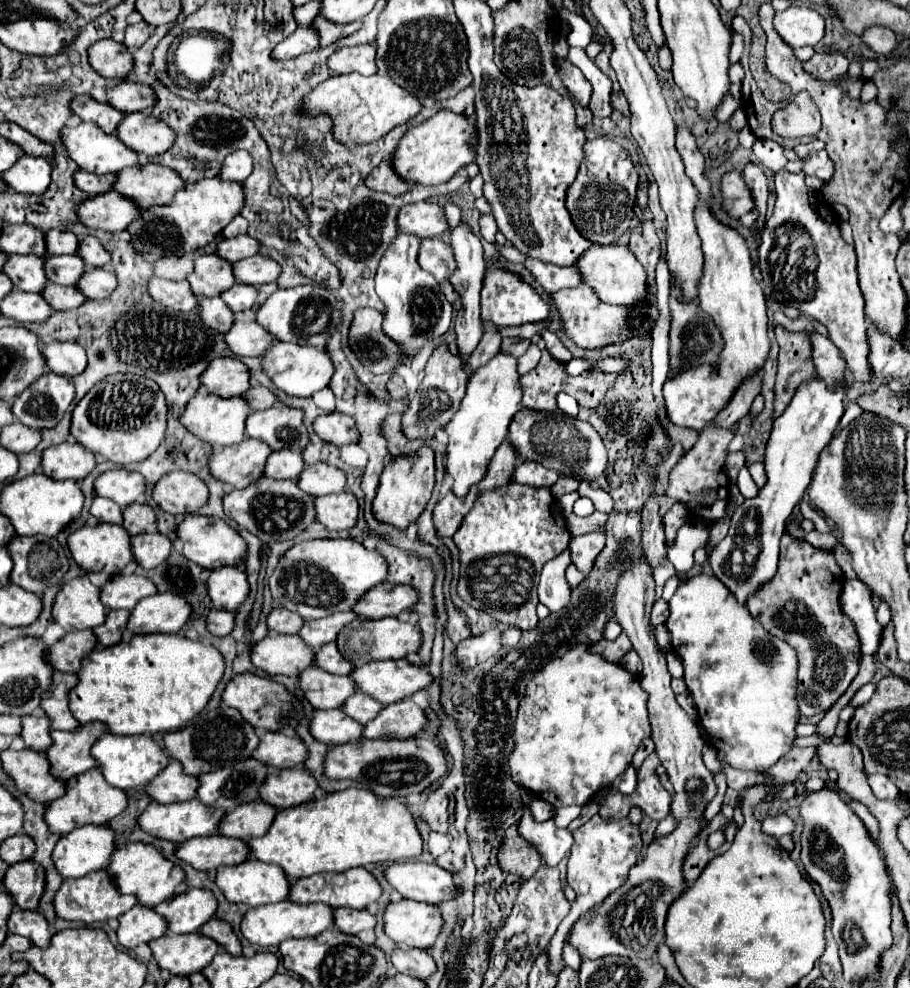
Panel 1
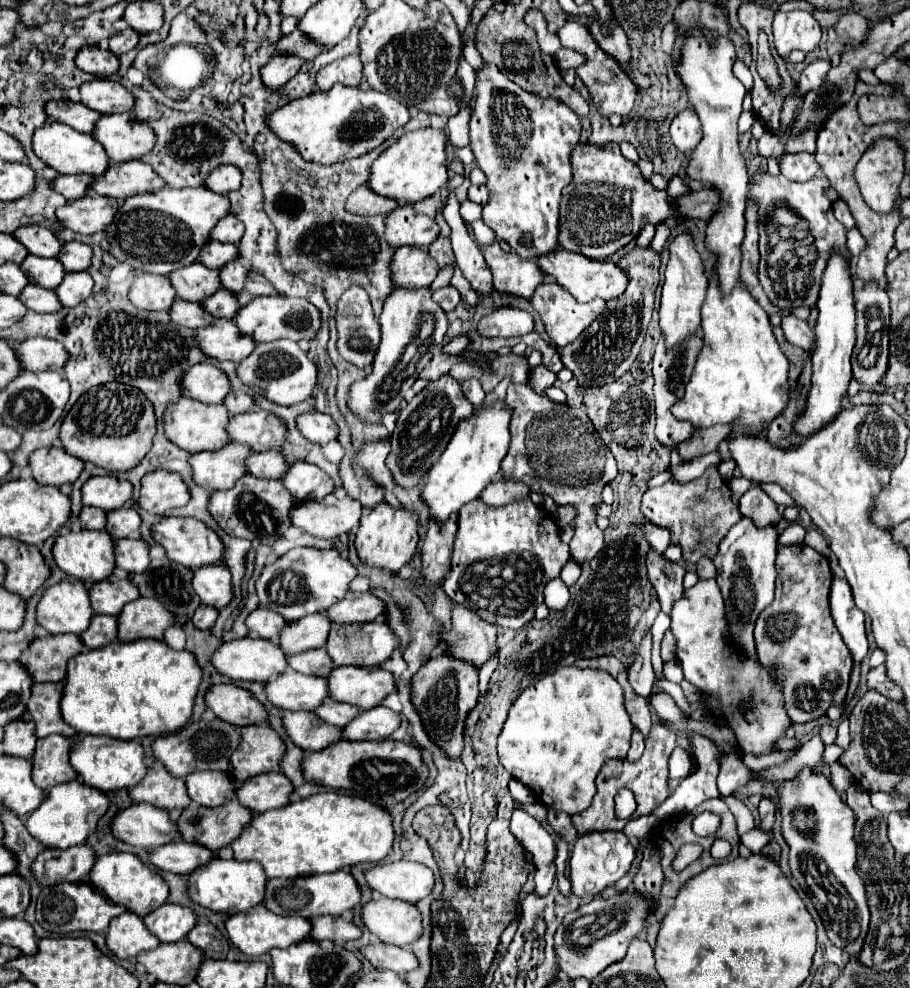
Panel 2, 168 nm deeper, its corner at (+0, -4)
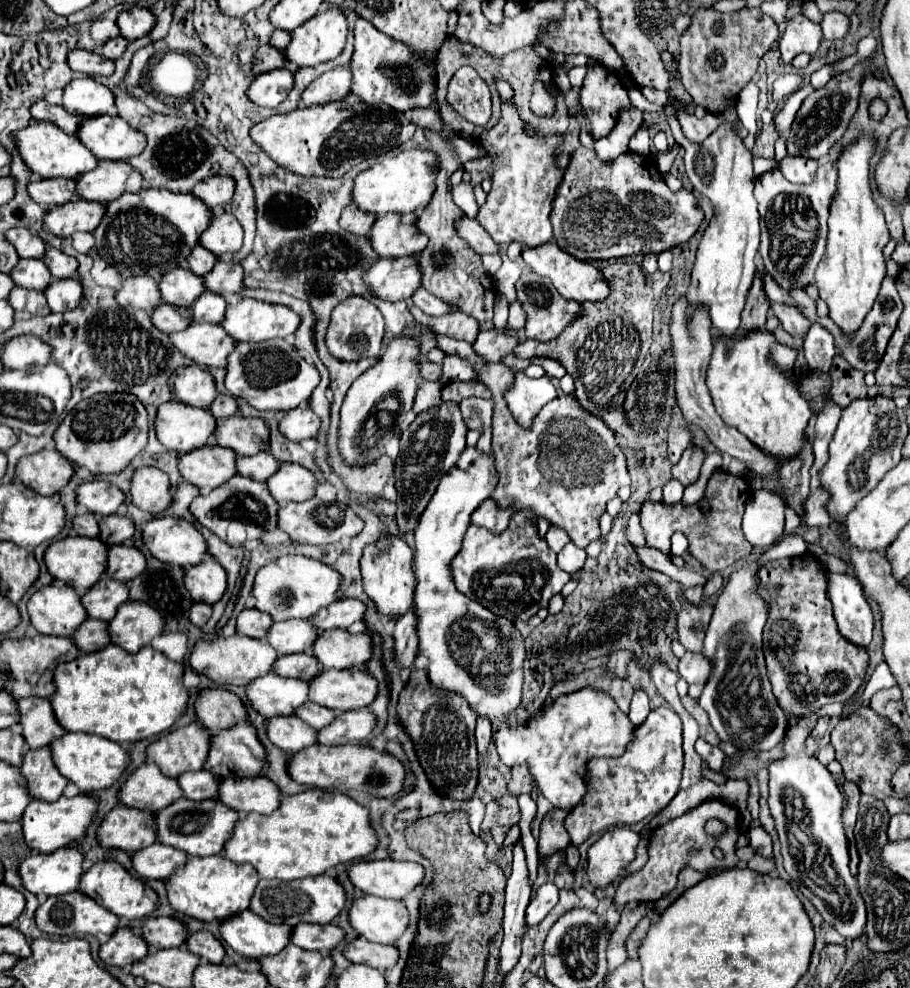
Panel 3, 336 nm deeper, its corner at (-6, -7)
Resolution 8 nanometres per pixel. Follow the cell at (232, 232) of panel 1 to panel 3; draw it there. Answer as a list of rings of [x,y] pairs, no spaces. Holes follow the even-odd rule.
[[[220,212],[214,216],[210,228],[202,234],[200,244],[216,256],[222,256],[226,252],[234,254],[242,248],[242,226],[238,226],[234,214]]]

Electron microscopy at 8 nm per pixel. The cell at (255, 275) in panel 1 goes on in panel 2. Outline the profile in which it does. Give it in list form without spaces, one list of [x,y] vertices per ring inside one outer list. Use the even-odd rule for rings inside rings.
[[[234,259],[232,263],[226,263],[224,267],[220,267],[220,281],[222,281],[224,289],[228,289],[232,293],[240,293],[244,279],[246,279],[246,271],[242,271],[240,261]]]

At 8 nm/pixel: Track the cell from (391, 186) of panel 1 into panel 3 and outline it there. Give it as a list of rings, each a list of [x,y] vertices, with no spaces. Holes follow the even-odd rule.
[[[348,204],[342,212],[342,218],[340,218],[340,226],[352,234],[368,234],[372,224],[374,224],[376,216],[372,216],[370,212],[362,212],[358,206]]]

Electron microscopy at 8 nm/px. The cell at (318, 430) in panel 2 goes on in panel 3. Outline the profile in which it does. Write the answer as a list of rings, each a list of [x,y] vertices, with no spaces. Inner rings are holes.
[[[294,408],[288,414],[284,414],[280,422],[280,432],[292,442],[316,438],[318,430],[320,430],[320,418],[312,410]]]

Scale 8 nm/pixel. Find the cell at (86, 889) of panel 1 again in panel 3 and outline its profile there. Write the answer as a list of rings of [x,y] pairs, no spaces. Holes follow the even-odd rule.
[[[74,890],[70,894],[62,894],[58,898],[46,898],[46,902],[40,904],[40,908],[36,910],[36,924],[42,932],[46,932],[50,936],[74,938],[74,936],[90,934],[90,936],[108,938],[118,928],[120,918],[116,914],[104,910],[100,904],[96,904],[92,898],[88,898],[80,890]]]

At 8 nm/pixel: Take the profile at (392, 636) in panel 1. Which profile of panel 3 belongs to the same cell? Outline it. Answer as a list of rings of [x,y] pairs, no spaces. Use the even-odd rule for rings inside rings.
[[[322,630],[314,642],[312,654],[324,670],[330,668],[366,668],[372,658],[372,634],[368,630],[350,634],[346,630]]]

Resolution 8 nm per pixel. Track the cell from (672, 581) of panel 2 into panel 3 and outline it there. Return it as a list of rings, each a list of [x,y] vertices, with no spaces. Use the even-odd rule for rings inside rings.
[[[682,596],[682,610],[678,612],[678,640],[686,646],[690,652],[700,652],[704,646],[706,626],[712,616],[712,608],[702,608],[690,604]]]

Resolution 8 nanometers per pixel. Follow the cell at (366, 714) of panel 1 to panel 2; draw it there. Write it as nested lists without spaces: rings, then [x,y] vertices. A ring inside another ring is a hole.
[[[328,697],[328,699],[324,699],[324,703],[314,713],[330,725],[344,727],[360,713],[360,709],[354,705],[348,705],[348,703],[336,703],[334,699]]]

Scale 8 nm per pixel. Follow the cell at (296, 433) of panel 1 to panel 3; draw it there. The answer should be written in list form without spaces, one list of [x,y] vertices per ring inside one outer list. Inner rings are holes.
[[[230,416],[216,424],[216,444],[232,448],[238,456],[254,456],[270,448],[270,428],[262,418]]]

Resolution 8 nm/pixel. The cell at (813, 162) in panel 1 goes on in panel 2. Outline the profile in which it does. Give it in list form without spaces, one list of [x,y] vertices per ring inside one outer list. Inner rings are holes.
[[[784,153],[782,161],[780,161],[780,173],[792,181],[808,181],[816,175],[818,171],[818,163],[814,159],[814,155],[810,153]]]

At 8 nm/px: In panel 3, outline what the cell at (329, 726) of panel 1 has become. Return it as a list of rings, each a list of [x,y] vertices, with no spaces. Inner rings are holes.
[[[270,718],[268,722],[268,738],[282,748],[286,754],[294,754],[304,750],[306,746],[318,744],[318,730],[310,728],[304,720],[290,718]]]

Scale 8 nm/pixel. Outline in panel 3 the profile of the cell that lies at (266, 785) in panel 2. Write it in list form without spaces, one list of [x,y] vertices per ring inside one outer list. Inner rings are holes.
[[[226,778],[220,786],[220,802],[236,812],[272,814],[280,806],[280,788],[268,778]]]

